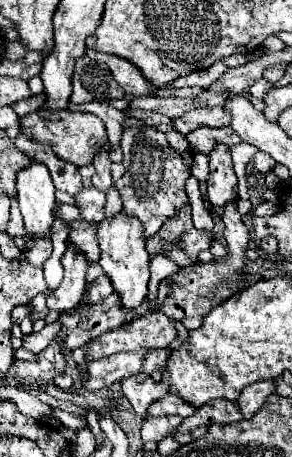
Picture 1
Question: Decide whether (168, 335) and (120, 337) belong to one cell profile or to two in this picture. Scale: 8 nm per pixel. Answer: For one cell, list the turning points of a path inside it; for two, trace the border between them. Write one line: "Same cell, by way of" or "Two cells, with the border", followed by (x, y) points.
Same cell, by way of (146, 336)

